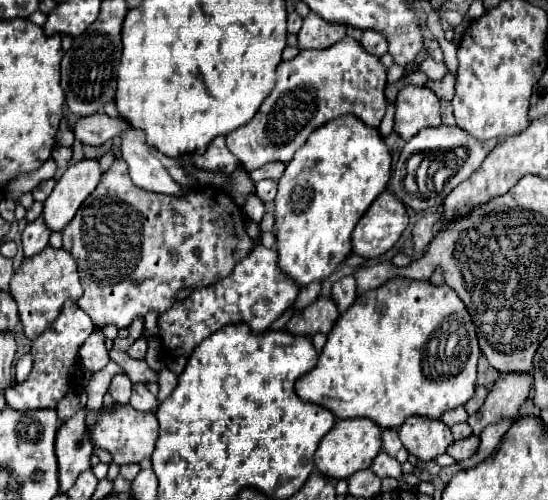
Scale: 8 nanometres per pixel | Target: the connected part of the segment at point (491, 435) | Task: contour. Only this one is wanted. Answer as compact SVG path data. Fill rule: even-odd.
M504 421L504 423L496 423L496 425L488 425L482 433L480 433L480 447L478 447L478 451L470 457L470 459L466 459L466 461L460 461L460 463L456 463L460 469L470 469L470 467L474 467L474 465L478 465L478 463L482 463L486 457L490 457L490 453L498 447L498 443L500 443L500 439L502 439L502 435L508 431L508 427L512 425L512 421Z

